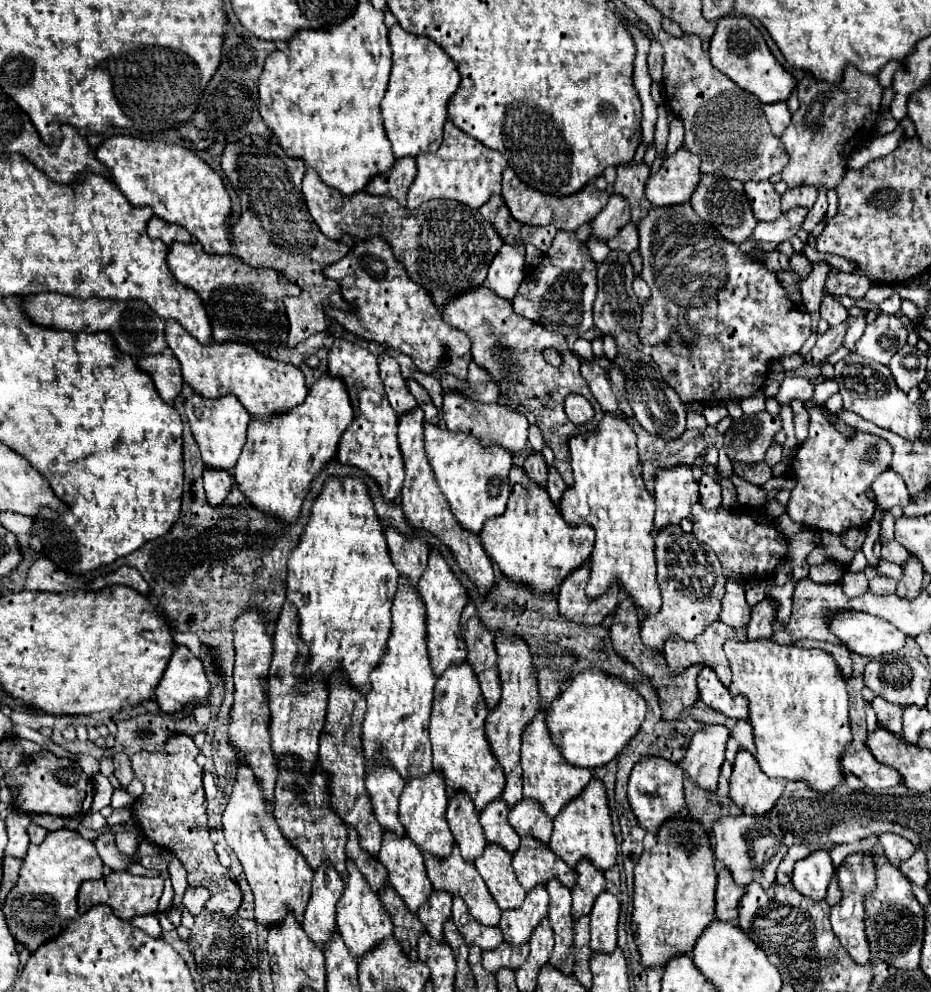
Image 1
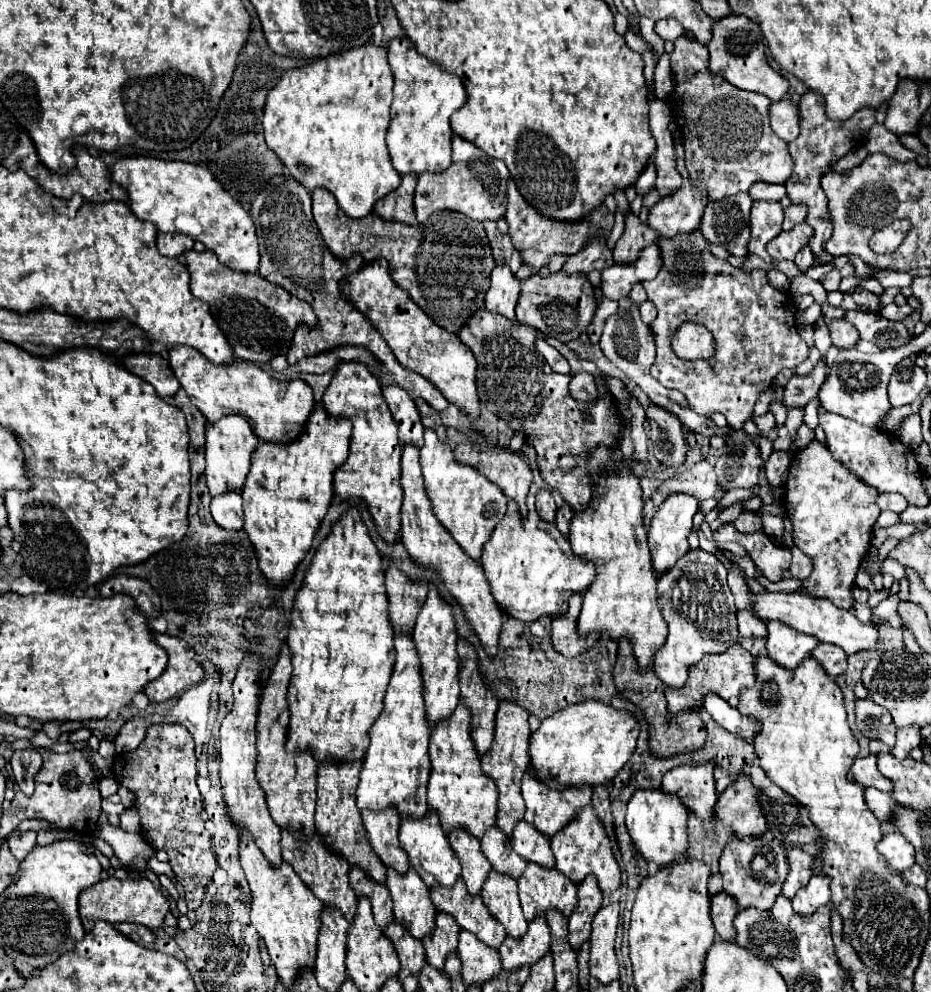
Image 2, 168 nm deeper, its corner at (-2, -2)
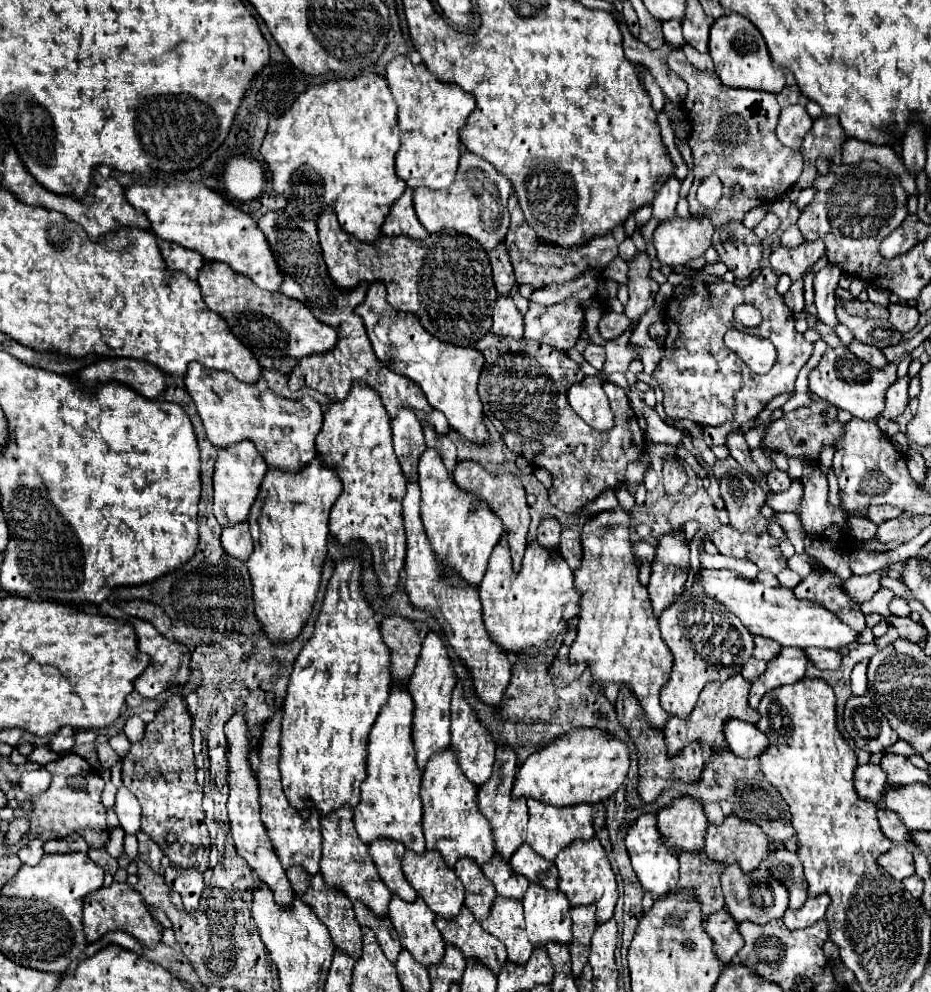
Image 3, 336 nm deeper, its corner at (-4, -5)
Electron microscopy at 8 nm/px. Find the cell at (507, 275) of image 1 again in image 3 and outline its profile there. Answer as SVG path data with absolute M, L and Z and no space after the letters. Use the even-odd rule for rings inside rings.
M500 295L496 305L494 305L494 315L492 315L492 333L496 335L510 335L514 339L522 339L524 323L522 323L522 313L514 305L510 295Z

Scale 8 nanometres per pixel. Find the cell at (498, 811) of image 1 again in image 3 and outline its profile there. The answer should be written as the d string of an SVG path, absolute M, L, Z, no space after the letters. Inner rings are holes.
M496 853L488 863L484 863L482 871L494 883L498 895L514 897L514 899L522 899L524 897L524 893L528 889L526 877L520 875L520 873L516 875L516 871L508 863L504 863L504 859L498 857Z

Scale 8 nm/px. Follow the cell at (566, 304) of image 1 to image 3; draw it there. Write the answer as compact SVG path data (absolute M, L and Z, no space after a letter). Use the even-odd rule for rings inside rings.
M564 299L556 305L530 303L524 315L524 337L568 351L576 345L584 323L584 309L578 299Z

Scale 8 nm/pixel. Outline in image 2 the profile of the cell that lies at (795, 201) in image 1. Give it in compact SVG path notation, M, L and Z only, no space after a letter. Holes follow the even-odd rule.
M792 204L790 208L786 208L784 210L784 224L782 224L782 230L784 232L788 232L788 230L792 230L796 224L802 224L806 220L806 206L796 206L796 204Z

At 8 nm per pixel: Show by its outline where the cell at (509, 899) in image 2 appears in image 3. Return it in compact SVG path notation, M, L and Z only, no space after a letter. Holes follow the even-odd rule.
M498 895L490 907L488 917L482 921L482 927L506 945L510 961L518 965L524 965L528 961L534 947L528 941L524 929L524 915L520 901Z

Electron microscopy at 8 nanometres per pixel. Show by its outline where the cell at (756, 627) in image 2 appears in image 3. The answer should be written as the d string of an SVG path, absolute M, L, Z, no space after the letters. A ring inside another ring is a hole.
M756 635L754 637L754 657L770 661L770 657L776 657L776 651L780 651L780 645L776 641L768 641L766 637Z

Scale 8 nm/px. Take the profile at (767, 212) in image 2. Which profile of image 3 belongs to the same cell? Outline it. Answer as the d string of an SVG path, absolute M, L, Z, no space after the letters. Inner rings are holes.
M768 213L768 215L754 227L754 233L756 233L756 237L758 237L760 241L764 241L764 239L770 239L770 237L778 231L778 227L780 227L780 219L778 219L774 213Z

